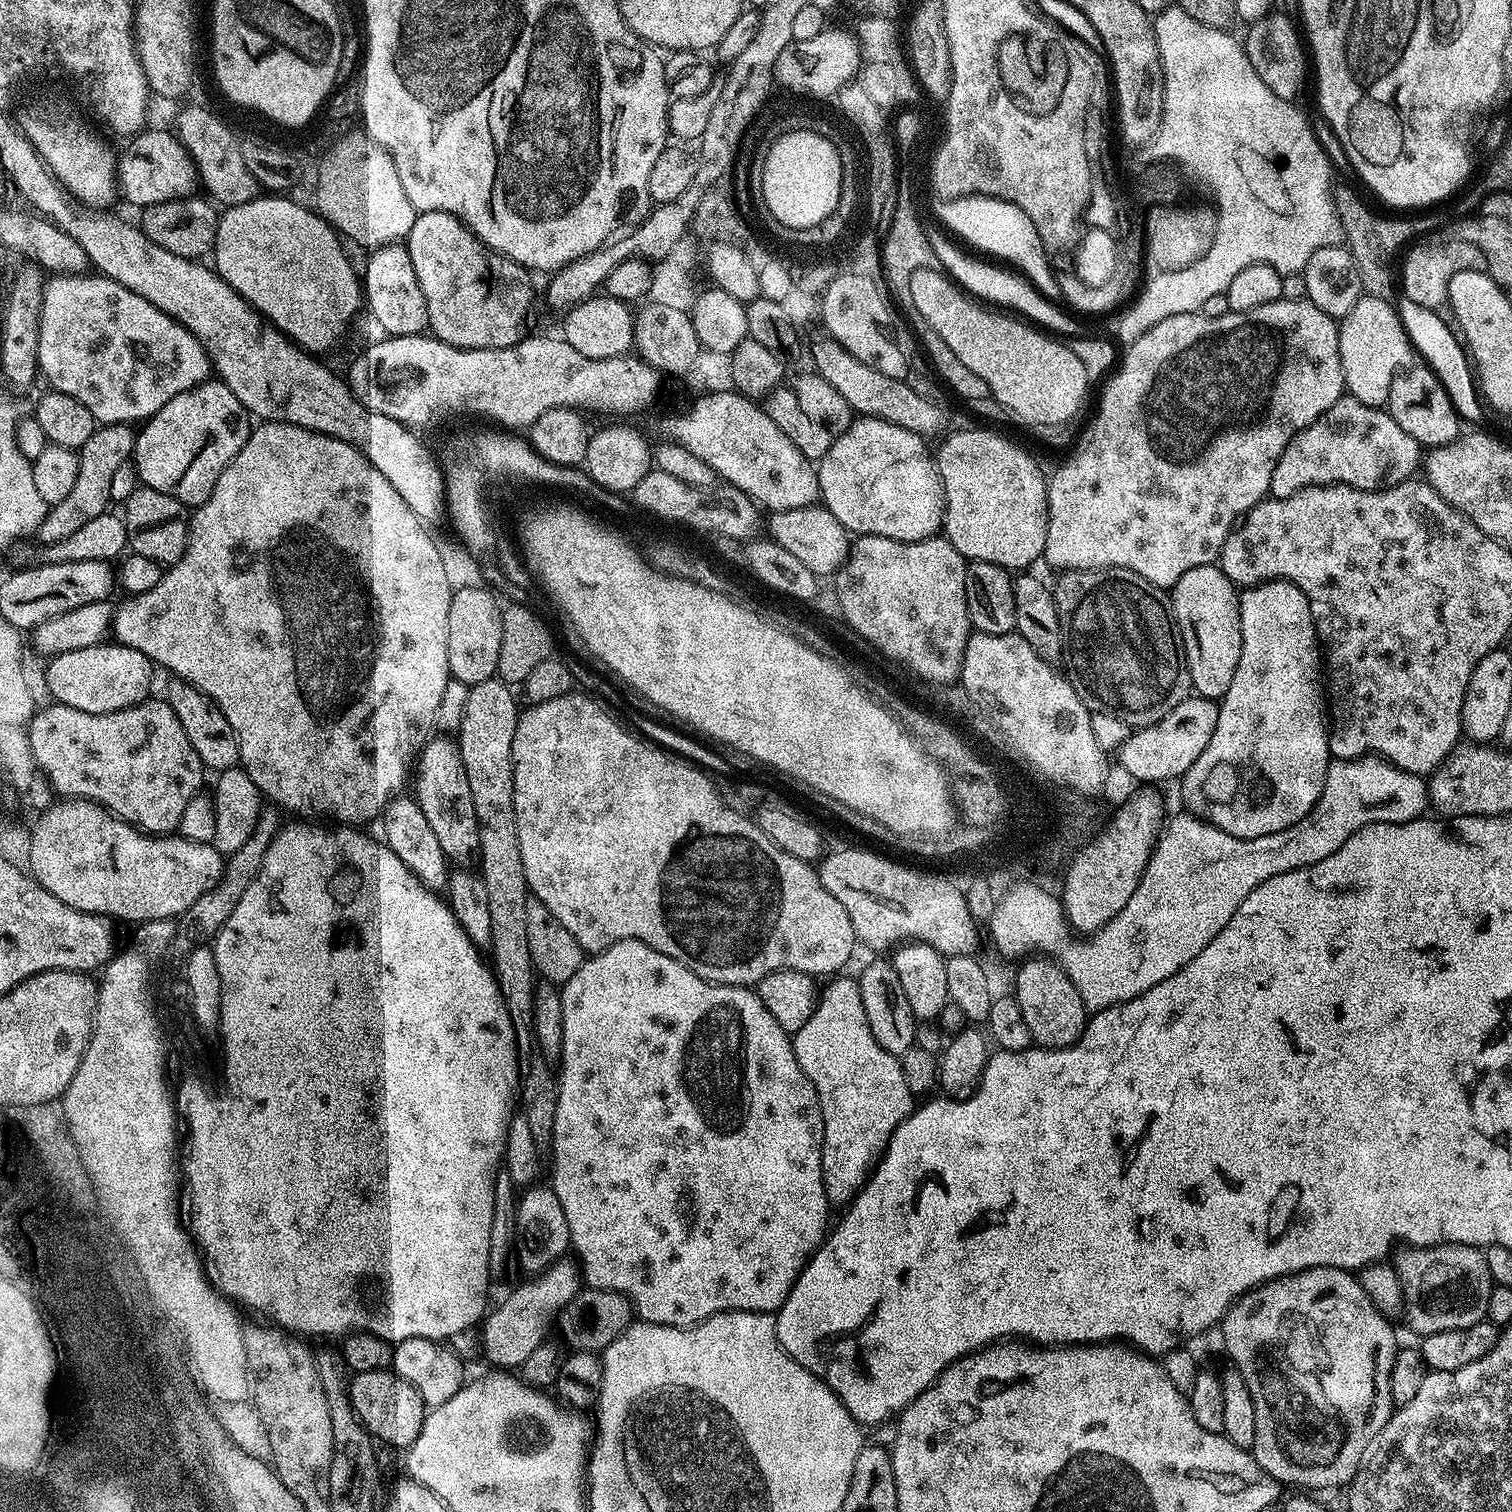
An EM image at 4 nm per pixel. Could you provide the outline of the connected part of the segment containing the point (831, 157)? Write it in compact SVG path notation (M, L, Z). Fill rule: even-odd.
M792 132L778 137L772 142L770 152L766 154L765 170L762 173L762 194L766 206L778 222L790 228L818 227L824 219L837 213L840 207L839 196L842 186L842 162L839 158L839 147L831 144L827 136L814 132Z

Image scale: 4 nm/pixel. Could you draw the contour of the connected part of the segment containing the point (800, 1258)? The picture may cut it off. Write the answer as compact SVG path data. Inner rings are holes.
M623 940L623 941L622 941L622 942L618 942L618 943L617 943L617 944L612 944L612 945L610 945L610 946L609 946L609 947L608 947L608 948L607 948L607 950L606 950L606 951L605 951L605 952L597 952L597 953L595 953L595 954L592 954L592 955L589 955L589 956L588 956L588 957L587 957L587 959L585 959L585 962L584 962L584 965L582 965L582 967L581 967L581 968L580 968L580 969L579 969L579 970L578 970L578 974L574 974L574 978L570 978L570 979L569 979L569 980L568 980L568 981L567 981L567 982L566 982L566 983L565 983L565 984L563 984L563 985L562 985L562 987L561 987L561 988L560 988L560 989L559 989L559 991L560 991L560 996L561 996L561 1002L562 1002L562 1046L561 1046L561 1047L560 1047L560 1058L559 1058L559 1061L558 1061L558 1083L559 1083L559 1086L560 1086L560 1089L559 1089L559 1090L558 1090L558 1106L557 1106L557 1107L556 1107L556 1113L555 1113L555 1114L554 1114L554 1126L553 1126L553 1127L552 1127L552 1138L551 1138L551 1141L550 1141L550 1147L552 1147L552 1180L550 1180L550 1187L551 1187L551 1188L552 1188L552 1190L553 1190L553 1192L554 1192L554 1194L556 1194L556 1195L557 1195L557 1196L558 1196L558 1200L559 1200L559 1201L560 1201L560 1202L561 1202L561 1204L562 1204L562 1211L563 1211L563 1213L564 1213L564 1215L565 1215L565 1216L566 1216L566 1225L567 1225L567 1226L569 1226L569 1238L570 1238L570 1240L571 1240L571 1243L570 1243L570 1248L571 1248L571 1251L572 1251L572 1252L574 1252L574 1251L576 1251L576 1256L577 1256L577 1257L576 1257L576 1256L575 1256L575 1259L576 1259L576 1260L577 1260L577 1261L578 1261L578 1267L579 1267L579 1269L580 1269L580 1271L581 1271L581 1273L582 1273L582 1280L583 1280L583 1283L584 1283L584 1284L585 1284L585 1285L587 1285L587 1287L590 1287L590 1288L601 1288L601 1289L602 1289L602 1290L614 1290L614 1291L615 1291L615 1292L620 1292L620 1293L621 1293L621 1294L622 1294L622 1295L623 1295L623 1296L627 1296L627 1297L628 1297L628 1299L629 1299L629 1300L631 1300L631 1301L632 1301L632 1310L633 1310L633 1313L635 1313L635 1315L636 1315L636 1316L637 1316L637 1317L639 1317L639 1319L640 1319L640 1320L641 1320L641 1321L643 1321L643 1323L646 1323L646 1324L661 1324L661 1325L662 1325L662 1326L674 1326L674 1327L675 1327L675 1328L691 1328L691 1327L692 1327L692 1325L693 1325L693 1324L701 1324L701 1322L703 1322L703 1320L705 1320L705 1319L706 1319L706 1318L710 1318L710 1317L711 1317L711 1316L714 1316L714 1315L716 1315L716 1313L717 1313L717 1312L770 1312L770 1313L775 1313L775 1312L776 1312L776 1311L777 1311L777 1310L779 1310L779 1308L780 1308L780 1307L782 1307L782 1306L783 1306L783 1305L784 1305L784 1303L785 1303L785 1302L786 1302L786 1298L787 1298L787 1297L788 1297L788 1295L789 1295L789 1294L790 1294L790 1290L791 1290L791 1289L792 1289L792 1287L793 1287L793 1286L794 1286L794 1282L795 1282L795 1281L796 1281L796 1280L797 1280L797 1278L798 1278L798 1277L799 1277L799 1276L800 1276L800 1272L801 1272L801 1271L802 1271L802 1270L803 1270L803 1268L804 1268L804 1266L805 1266L805 1264L807 1264L807 1263L808 1263L808 1260L809 1260L809 1259L810 1259L810 1258L811 1258L811 1256L812 1256L812 1254L813 1254L813 1252L815 1252L815 1251L816 1251L816 1249L817 1249L817 1248L819 1248L819 1247L820 1247L820 1245L821 1245L821 1244L823 1244L823 1243L824 1243L824 1238L825 1238L825 1235L826 1235L826 1233L827 1233L827 1232L828 1232L828 1231L829 1231L829 1228L830 1228L830 1219L829 1219L829 1220L828 1220L828 1208L829 1208L829 1209L830 1209L830 1201L829 1201L829 1198L828 1198L828 1195L827 1195L827 1194L826 1194L826 1190L825 1190L825 1189L824 1189L824 1179L823 1179L823 1178L822 1178L822 1150L821 1150L821 1149L820 1149L820 1148L821 1148L821 1147L822 1147L822 1145L824 1145L824 1119L823 1119L823 1118L822 1118L822 1110L821 1110L821 1109L820 1109L820 1099L819 1099L819 1098L818 1098L818 1094L817 1094L817 1093L816 1093L816 1085L814 1085L814 1084L812 1084L812 1083L811 1083L811 1082L810 1082L810 1078L809 1078L809 1077L808 1077L808 1075L806 1075L806 1074L805 1074L805 1073L804 1073L804 1071L803 1071L803 1070L802 1070L802 1066L798 1066L798 1058L797 1058L797 1057L796 1057L796 1055L795 1055L795 1054L794 1054L794 1050L793 1050L793 1049L792 1049L792 1036L791 1036L791 1035L790 1035L790 1033L788 1033L788 1032L787 1032L787 1031L786 1031L786 1030L782 1030L782 1026L778 1026L778 1022L774 1022L774 1014L770 1014L770 1010L766 1010L766 1006L762 1006L762 1002L761 1002L761 1001L760 1001L760 997L759 997L759 996L757 996L757 995L756 995L756 993L755 993L755 991L753 991L753 989L752 989L752 988L751 988L751 987L748 987L748 986L737 986L737 985L734 985L734 984L714 984L714 983L712 983L712 981L711 981L711 980L704 980L704 979L702 979L702 977L701 977L701 976L699 976L699 975L698 975L698 974L694 974L694 970L690 970L690 969L689 969L689 968L687 968L687 967L686 967L686 965L685 965L685 964L683 964L683 963L682 963L682 962L678 962L678 961L677 961L677 960L675 960L675 959L674 959L674 958L670 958L670 957L669 957L669 956L667 956L667 955L666 955L666 954L662 954L662 953L661 953L661 952L659 952L659 951L658 951L658 950L654 950L654 949L653 949L653 948L651 948L651 947L650 947L650 946L646 946L646 945L645 945L645 944L643 944L643 943L642 943L642 941L640 941L640 940Z

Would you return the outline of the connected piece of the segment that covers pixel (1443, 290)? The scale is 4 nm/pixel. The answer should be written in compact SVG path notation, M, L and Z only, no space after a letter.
M1451 240L1445 244L1421 242L1417 248L1411 248L1409 247L1403 253L1403 256L1405 255L1404 273L1401 276L1399 273L1398 276L1399 283L1400 280L1404 283L1402 296L1416 302L1419 306L1426 307L1427 310L1433 311L1442 322L1448 324L1449 330L1454 334L1454 338L1463 341L1462 326L1458 326L1452 303L1448 300L1448 283L1454 274L1458 274L1462 270L1483 269L1484 255L1473 244L1458 242L1457 240Z

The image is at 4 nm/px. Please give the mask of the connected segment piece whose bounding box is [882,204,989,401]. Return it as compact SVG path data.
M896 204L891 227L883 239L883 273L894 293L895 303L900 303L900 308L904 311L905 318L908 319L906 321L907 327L915 333L919 347L924 347L928 351L928 356L932 359L933 366L936 367L937 373L935 372L935 375L943 381L947 391L949 393L952 391L954 395L961 396L964 400L987 401L989 395L986 382L982 382L982 378L978 378L978 374L974 374L974 370L969 370L958 359L958 354L954 354L954 350L950 350L950 346L946 346L946 342L942 342L942 338L938 338L938 333L930 326L930 322L926 322L926 318L922 318L922 314L918 314L918 306L914 306L914 298L910 298L909 271L922 270L923 268L939 269L941 267L938 258L935 257L934 250L931 249L925 229L920 228L919 214L917 207L908 208L908 204Z

